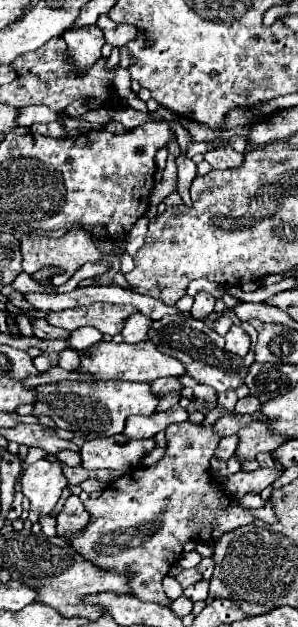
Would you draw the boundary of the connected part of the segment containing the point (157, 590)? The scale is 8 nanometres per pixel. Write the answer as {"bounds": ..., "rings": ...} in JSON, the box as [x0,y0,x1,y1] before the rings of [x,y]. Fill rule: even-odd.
{"bounds":[65,421,275,607],"rings":[[[183,421],[171,423],[165,433],[167,453],[163,459],[151,467],[131,469],[111,483],[99,499],[89,499],[87,511],[91,513],[91,521],[81,533],[65,539],[65,543],[101,571],[115,571],[127,577],[133,597],[169,607],[173,599],[165,595],[161,579],[179,561],[185,541],[215,541],[225,531],[251,523],[253,517],[273,523],[275,513],[269,503],[261,509],[245,509],[237,501],[231,501],[225,491],[213,487],[207,471],[219,443],[213,427],[205,429]]]}

